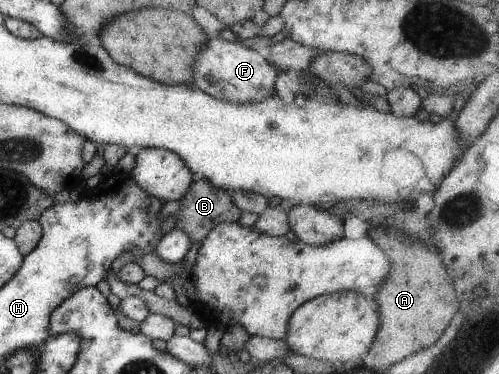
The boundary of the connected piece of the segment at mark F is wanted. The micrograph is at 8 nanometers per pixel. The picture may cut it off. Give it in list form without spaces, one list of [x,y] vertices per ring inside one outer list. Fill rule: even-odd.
[[[212,36],[202,51],[196,55],[196,69],[192,86],[204,93],[234,103],[258,103],[268,95],[276,95],[275,81],[279,72],[267,63],[264,52],[248,49],[240,42],[230,42],[222,37]]]

